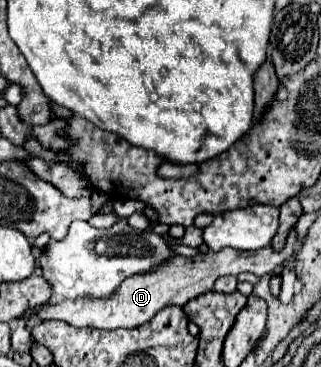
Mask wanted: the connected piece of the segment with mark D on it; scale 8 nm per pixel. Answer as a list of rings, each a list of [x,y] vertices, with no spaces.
[[[292,229],[288,235],[286,247],[280,253],[274,253],[272,247],[264,247],[262,251],[238,251],[238,249],[228,247],[218,253],[210,251],[206,255],[196,255],[196,257],[176,255],[148,275],[132,275],[130,279],[126,279],[122,283],[118,293],[114,293],[108,299],[76,299],[76,301],[66,299],[56,305],[46,305],[28,319],[26,329],[32,331],[34,323],[40,323],[40,321],[64,321],[64,323],[70,323],[72,327],[96,327],[96,329],[126,327],[126,329],[132,329],[132,327],[138,327],[138,325],[150,321],[158,311],[162,311],[162,307],[168,307],[168,305],[184,307],[190,299],[202,295],[204,291],[210,291],[218,277],[238,275],[244,271],[250,271],[258,277],[272,273],[276,267],[282,265],[282,261],[286,261],[294,253],[294,247],[296,247],[296,233]]]

